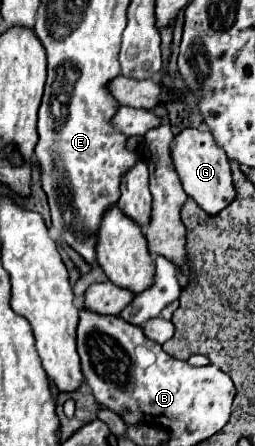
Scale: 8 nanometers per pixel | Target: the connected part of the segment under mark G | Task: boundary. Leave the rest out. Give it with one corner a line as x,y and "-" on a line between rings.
183,128
173,144
173,162
175,170
183,182
183,190
187,196
191,196
207,214
217,214
225,206
229,206
235,198
233,190
233,180
231,180
231,170
229,170
229,160
225,152
215,146
213,136
209,130
197,130
197,128

